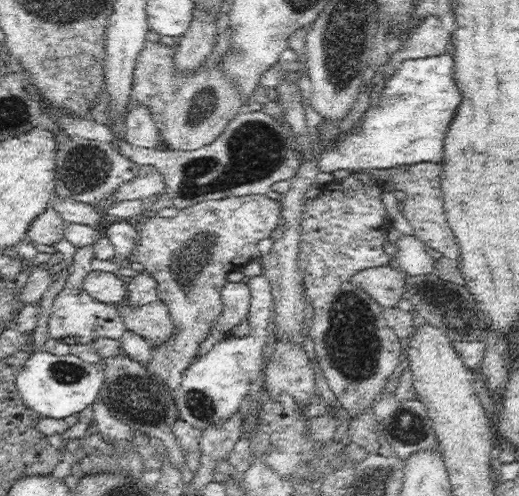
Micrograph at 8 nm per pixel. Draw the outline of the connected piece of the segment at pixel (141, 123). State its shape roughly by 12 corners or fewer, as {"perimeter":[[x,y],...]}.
{"perimeter":[[150,110],[125,115],[125,138],[143,148],[158,147],[160,134]]}

